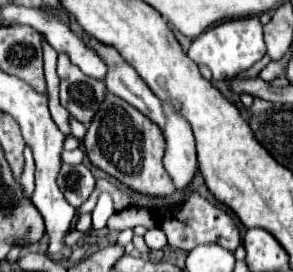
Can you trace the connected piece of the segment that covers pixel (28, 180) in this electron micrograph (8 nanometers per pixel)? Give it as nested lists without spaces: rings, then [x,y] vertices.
[[[26,146],[26,150],[24,150],[24,172],[20,176],[20,184],[24,186],[24,192],[30,196],[32,186],[34,186],[34,156],[32,156],[30,146]]]

